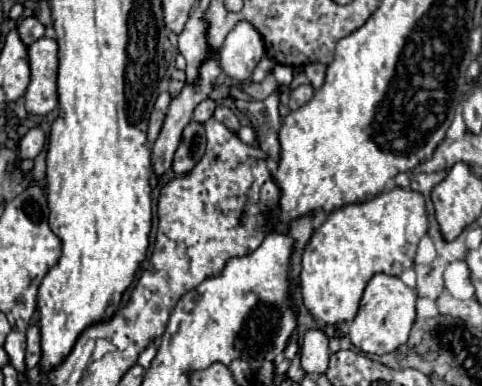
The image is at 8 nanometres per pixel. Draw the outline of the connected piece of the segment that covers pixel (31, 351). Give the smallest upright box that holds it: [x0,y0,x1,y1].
[26,325,40,369]

